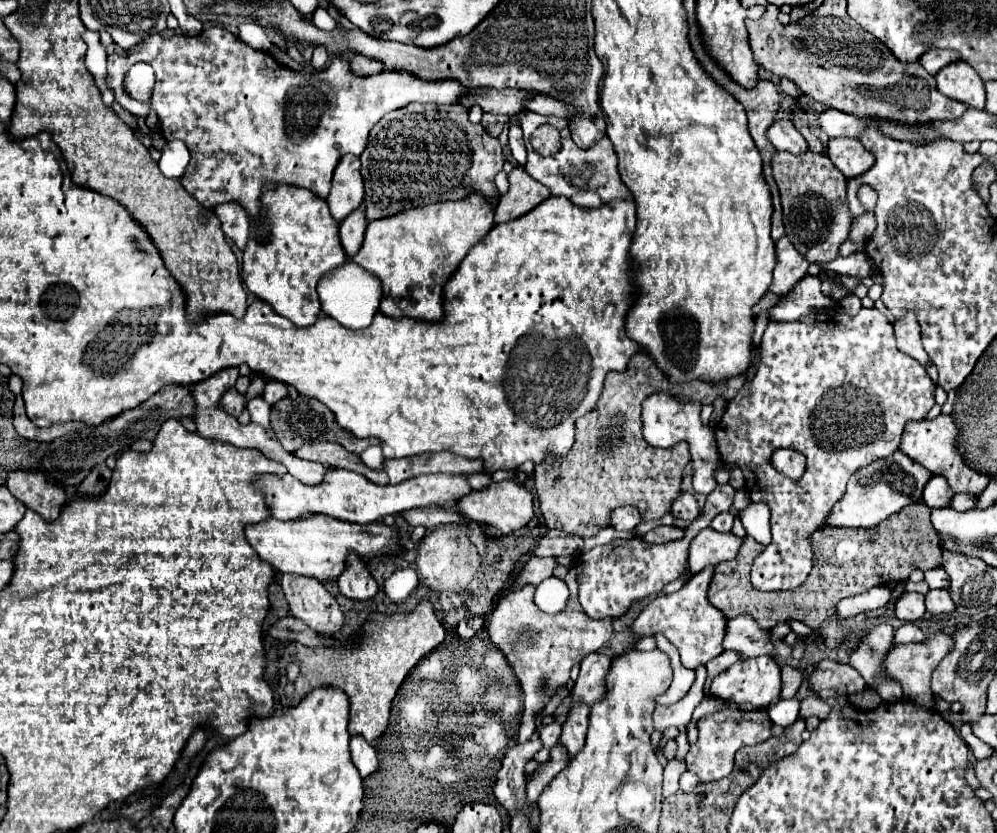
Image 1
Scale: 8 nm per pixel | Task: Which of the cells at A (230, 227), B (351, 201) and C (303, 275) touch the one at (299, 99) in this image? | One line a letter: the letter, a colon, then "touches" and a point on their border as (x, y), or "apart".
A: touches (242, 207)
B: touches (335, 167)
C: touches (262, 207)

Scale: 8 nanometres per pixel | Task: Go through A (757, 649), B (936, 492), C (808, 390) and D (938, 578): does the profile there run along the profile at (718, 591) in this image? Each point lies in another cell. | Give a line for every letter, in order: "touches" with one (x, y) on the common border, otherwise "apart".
A: touches (752, 619)
B: touches (926, 504)
C: touches (784, 590)
D: touches (933, 567)

